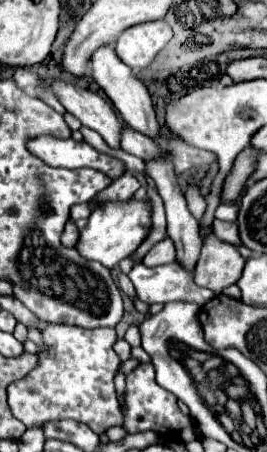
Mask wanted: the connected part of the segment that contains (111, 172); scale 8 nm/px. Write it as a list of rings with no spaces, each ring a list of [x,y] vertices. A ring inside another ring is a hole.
[[[42,134],[38,138],[30,138],[26,148],[52,168],[58,168],[60,164],[64,164],[67,169],[94,168],[108,174],[114,180],[122,176],[126,170],[124,162],[94,150],[88,142],[76,142],[72,138],[62,140],[62,138]]]

